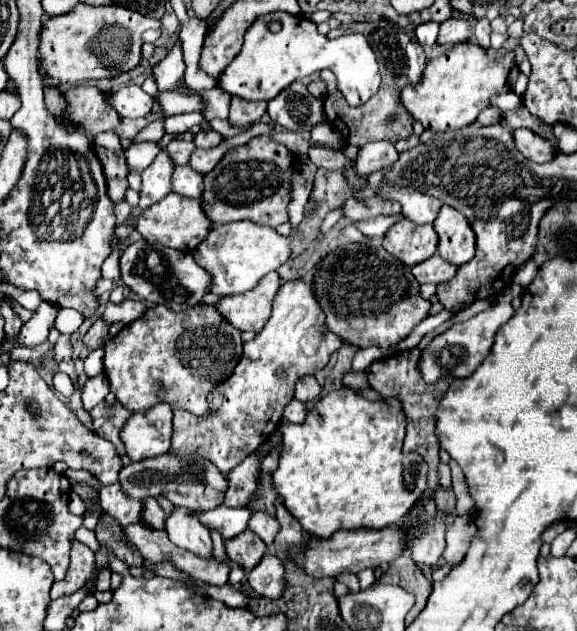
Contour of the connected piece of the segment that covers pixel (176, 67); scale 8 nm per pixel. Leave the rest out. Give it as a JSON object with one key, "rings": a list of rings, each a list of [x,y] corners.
{"rings":[[[180,40],[168,52],[168,56],[152,68],[156,76],[158,90],[178,90],[180,82],[184,82],[184,60],[182,60],[182,44]]]}

